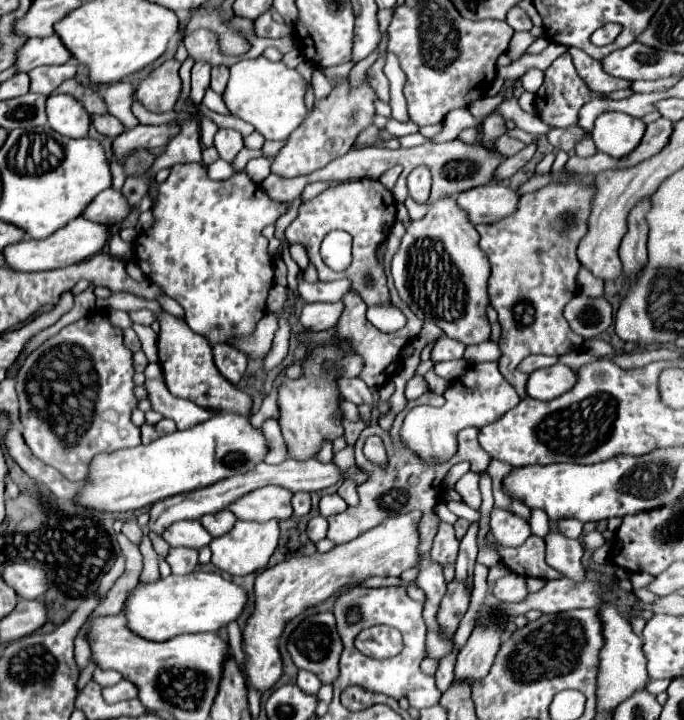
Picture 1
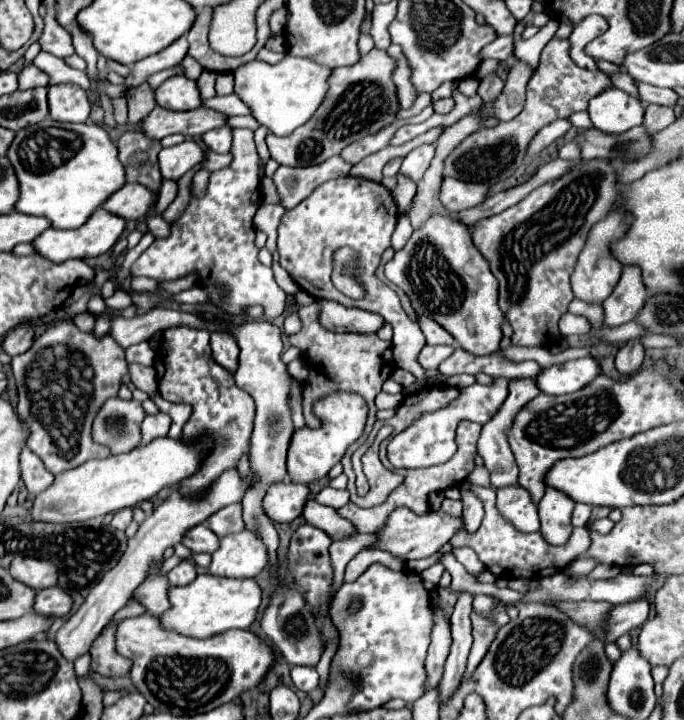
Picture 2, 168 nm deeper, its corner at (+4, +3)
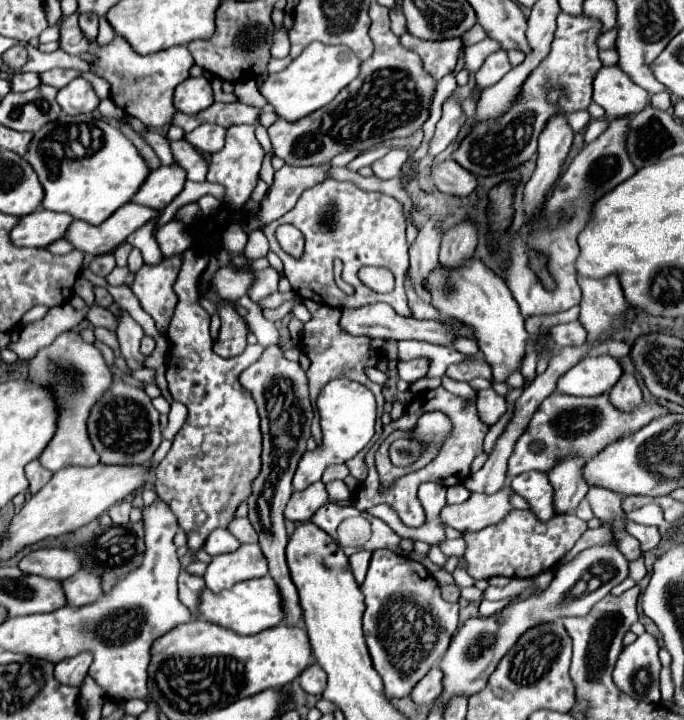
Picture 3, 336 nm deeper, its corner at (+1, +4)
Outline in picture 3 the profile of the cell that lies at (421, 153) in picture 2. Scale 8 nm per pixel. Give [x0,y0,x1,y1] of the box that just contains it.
[428,101,464,157]

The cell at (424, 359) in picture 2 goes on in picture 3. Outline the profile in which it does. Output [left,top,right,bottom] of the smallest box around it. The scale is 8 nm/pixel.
[398,357,430,383]

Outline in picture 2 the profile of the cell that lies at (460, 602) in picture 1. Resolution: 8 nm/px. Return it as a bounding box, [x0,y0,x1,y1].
[425,610,451,690]

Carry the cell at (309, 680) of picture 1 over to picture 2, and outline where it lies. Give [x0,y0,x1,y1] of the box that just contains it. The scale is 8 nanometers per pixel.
[291,666,319,692]

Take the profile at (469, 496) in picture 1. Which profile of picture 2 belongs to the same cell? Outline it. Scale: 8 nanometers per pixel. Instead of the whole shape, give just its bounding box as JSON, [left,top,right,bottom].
[451,483,591,578]

